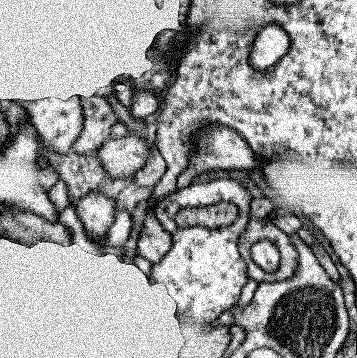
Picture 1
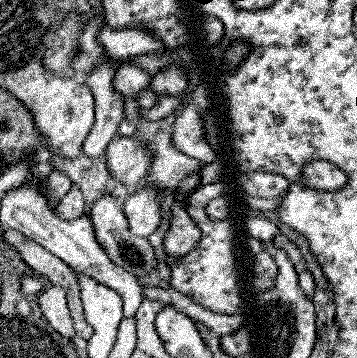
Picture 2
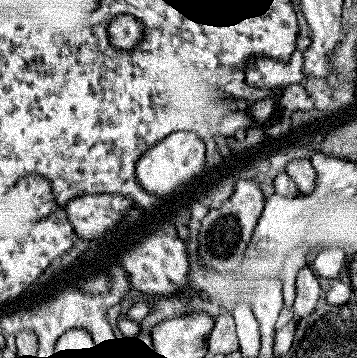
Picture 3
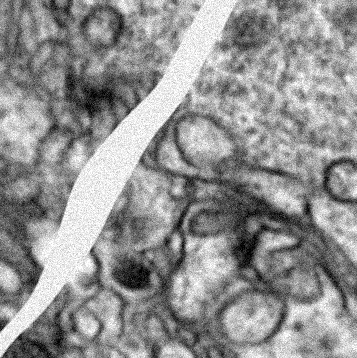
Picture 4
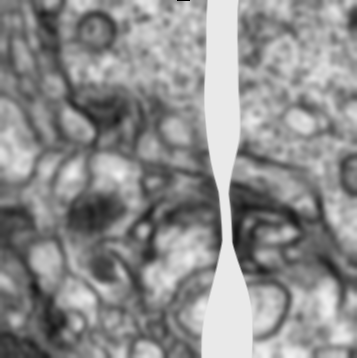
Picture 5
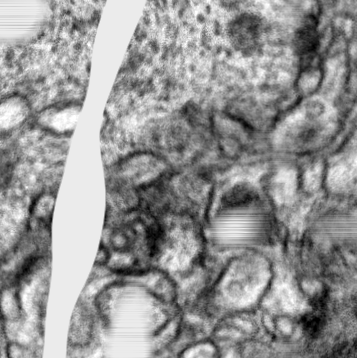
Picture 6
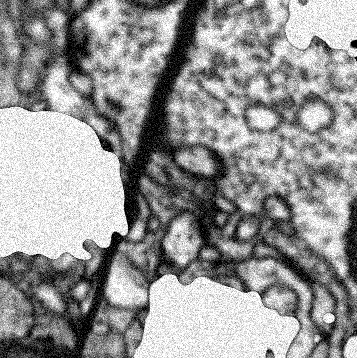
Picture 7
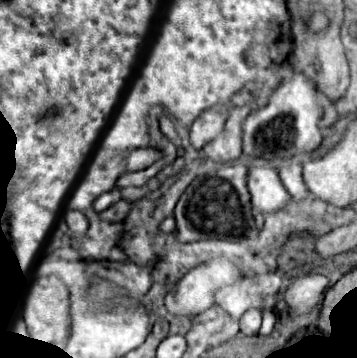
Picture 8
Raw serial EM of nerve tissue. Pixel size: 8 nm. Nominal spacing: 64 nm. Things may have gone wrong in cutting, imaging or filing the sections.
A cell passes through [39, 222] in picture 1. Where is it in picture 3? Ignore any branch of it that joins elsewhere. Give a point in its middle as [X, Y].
[338, 182]

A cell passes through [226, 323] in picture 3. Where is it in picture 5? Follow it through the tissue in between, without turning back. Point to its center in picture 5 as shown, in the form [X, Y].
[117, 350]

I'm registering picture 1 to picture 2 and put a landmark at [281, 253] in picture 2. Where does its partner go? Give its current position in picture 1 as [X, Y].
[304, 247]

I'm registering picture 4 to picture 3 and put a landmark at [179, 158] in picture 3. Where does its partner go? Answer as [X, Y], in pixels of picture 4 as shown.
[201, 137]

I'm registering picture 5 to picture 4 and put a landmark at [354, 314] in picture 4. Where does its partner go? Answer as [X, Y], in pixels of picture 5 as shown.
[353, 304]

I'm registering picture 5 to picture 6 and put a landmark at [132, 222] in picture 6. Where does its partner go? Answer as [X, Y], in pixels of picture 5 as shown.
[254, 219]

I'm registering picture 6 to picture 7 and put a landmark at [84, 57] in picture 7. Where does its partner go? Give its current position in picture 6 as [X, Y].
[305, 54]

